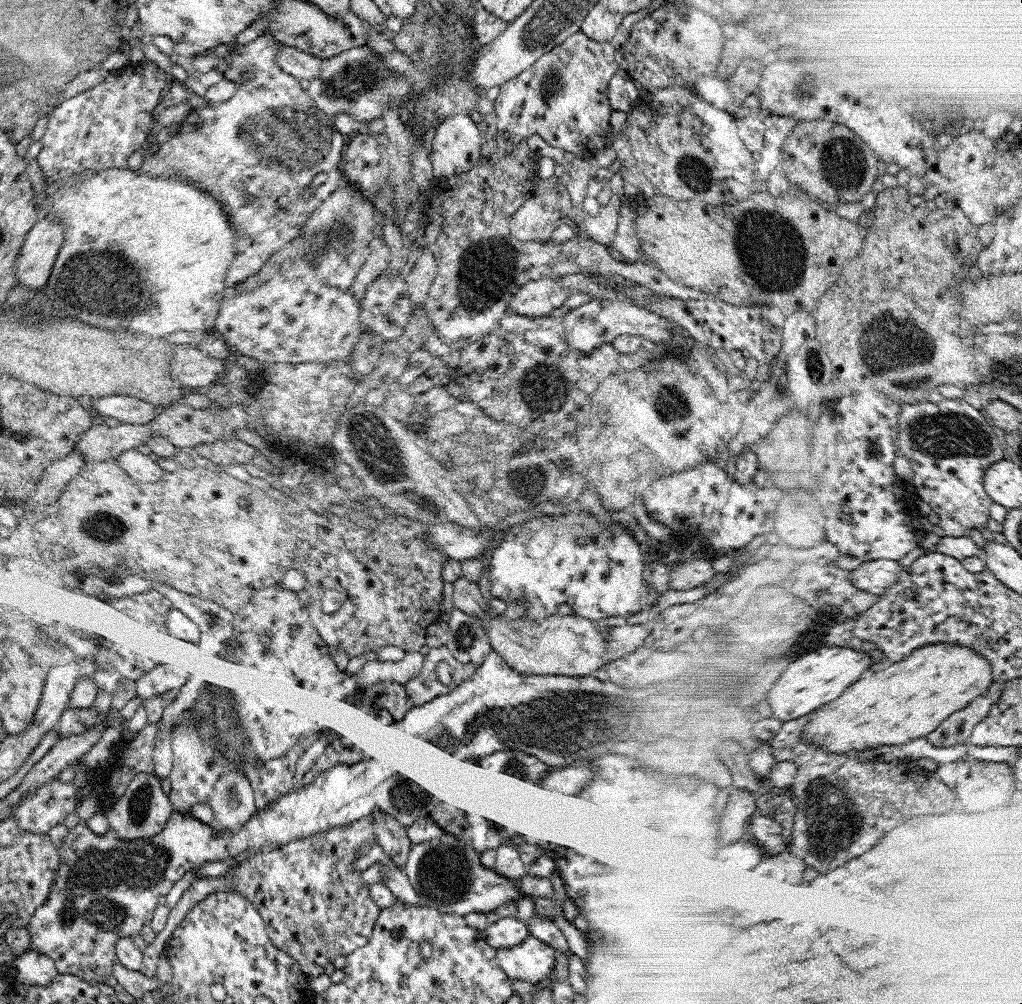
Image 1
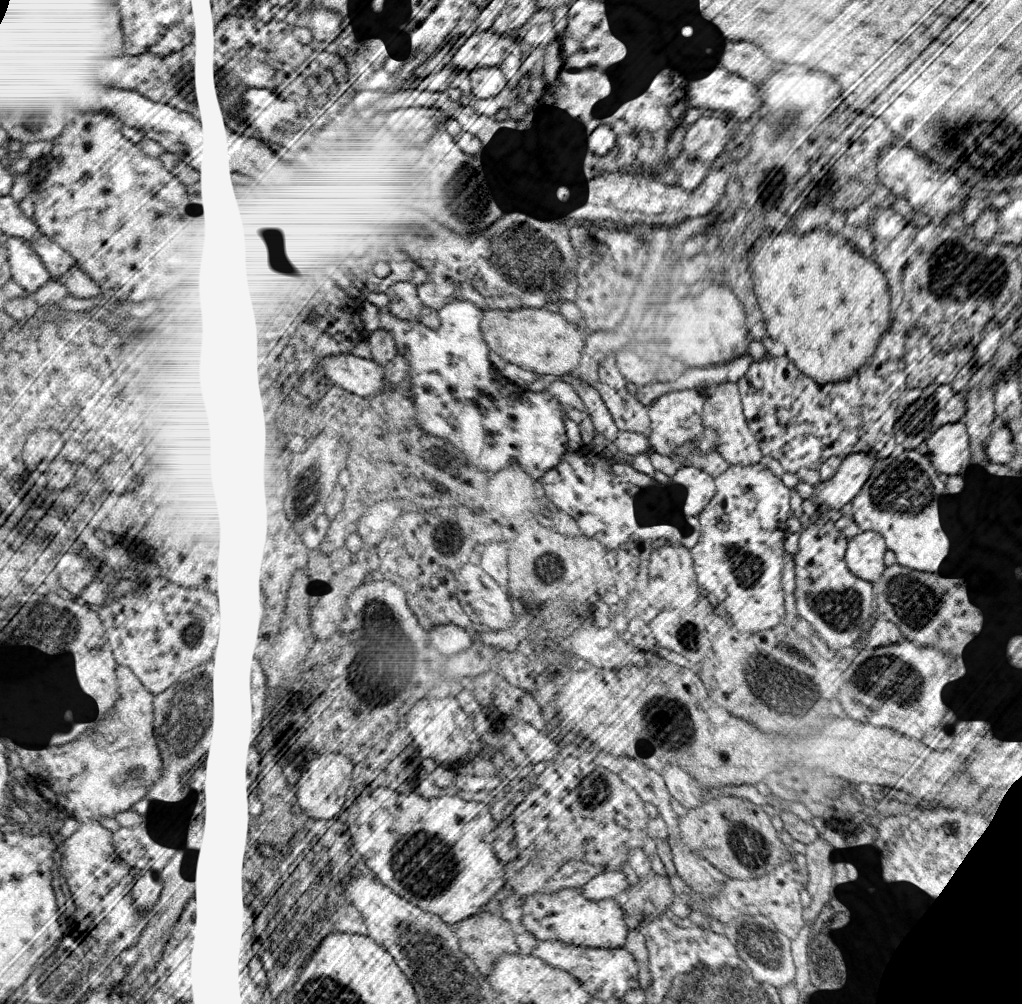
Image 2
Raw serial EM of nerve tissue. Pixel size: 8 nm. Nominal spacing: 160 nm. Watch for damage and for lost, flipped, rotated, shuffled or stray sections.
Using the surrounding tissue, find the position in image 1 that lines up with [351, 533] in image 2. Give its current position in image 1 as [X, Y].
[427, 388]

